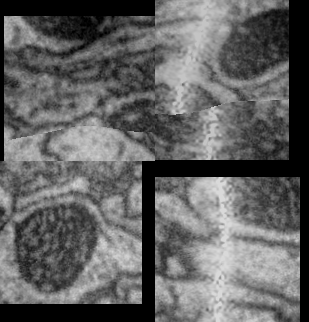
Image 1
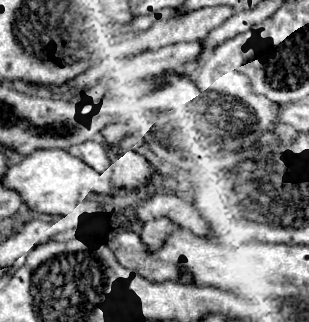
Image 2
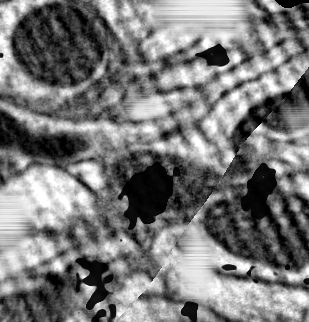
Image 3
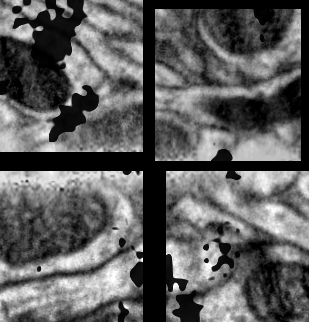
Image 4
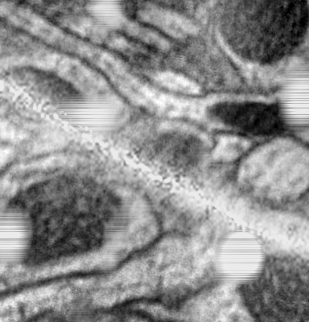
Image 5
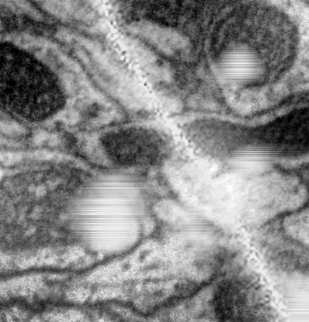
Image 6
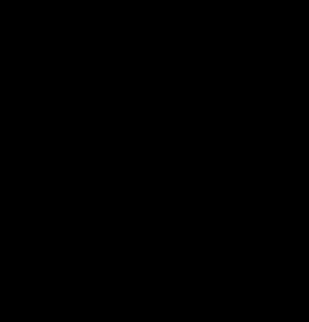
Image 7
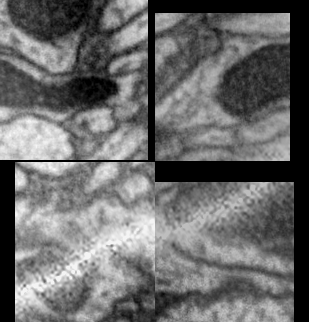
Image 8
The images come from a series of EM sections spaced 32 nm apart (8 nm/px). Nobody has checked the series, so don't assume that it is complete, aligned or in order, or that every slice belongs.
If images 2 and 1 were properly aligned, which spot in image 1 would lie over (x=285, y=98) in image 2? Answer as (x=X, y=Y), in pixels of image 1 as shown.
(x=242, y=87)

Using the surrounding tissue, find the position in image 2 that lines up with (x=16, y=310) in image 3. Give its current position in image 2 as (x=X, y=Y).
(x=59, y=272)

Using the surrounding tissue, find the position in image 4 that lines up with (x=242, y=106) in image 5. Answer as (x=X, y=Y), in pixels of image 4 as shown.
(x=225, y=99)

